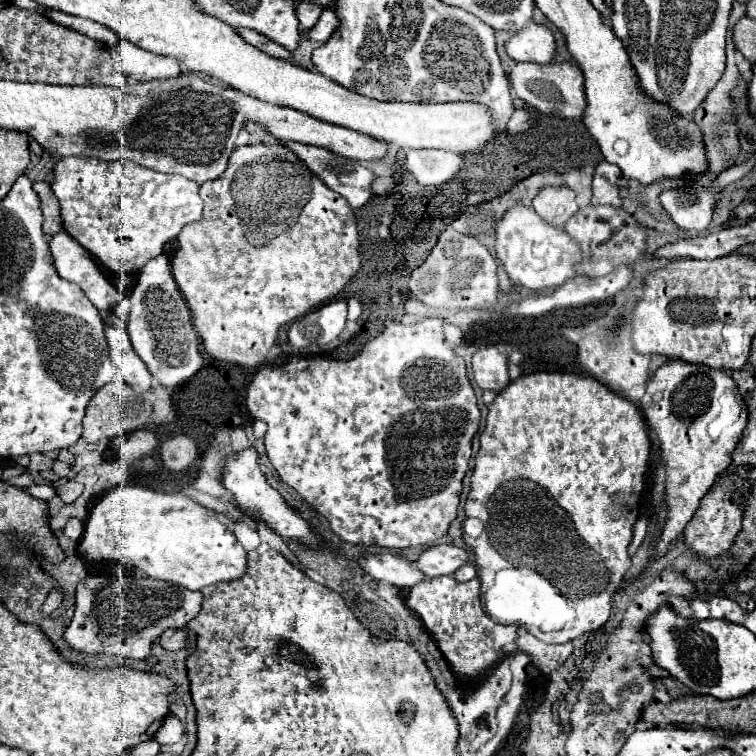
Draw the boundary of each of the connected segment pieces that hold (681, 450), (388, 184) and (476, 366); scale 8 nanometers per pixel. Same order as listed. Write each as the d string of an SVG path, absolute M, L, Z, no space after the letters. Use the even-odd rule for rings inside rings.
M670 360L658 368L648 382L642 408L648 424L656 430L662 456L666 458L666 502L668 520L656 546L656 556L666 554L670 542L676 540L700 506L702 496L716 482L716 476L730 464L730 454L746 426L746 410L742 396L726 370L708 368L704 364L688 364ZM662 392L660 402L652 402L650 394Z
M391 177L391 179L382 179L382 178L376 178L374 182L372 182L372 190L376 192L376 195L379 196L385 196L386 194L389 194L390 191L394 190L394 186L396 186L396 182Z
M486 346L480 348L472 356L472 372L474 380L482 390L502 390L508 386L508 368L506 368L506 356L494 348Z

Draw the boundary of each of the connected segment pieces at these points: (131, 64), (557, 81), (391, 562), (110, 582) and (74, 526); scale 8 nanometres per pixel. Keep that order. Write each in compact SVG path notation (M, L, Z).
M120 40L118 46L112 48L112 58L122 74L134 76L140 82L156 78L174 78L180 74L178 62L170 56L156 56L148 50L132 46L128 40Z
M516 62L508 74L512 82L512 90L516 90L516 98L526 102L548 116L560 118L582 118L586 108L584 98L584 76L576 62L558 62L552 64L536 64L536 62Z
M390 552L370 554L368 558L356 558L356 564L372 580L388 582L398 588L412 588L414 584L424 580L424 574L412 562Z
M88 576L76 586L76 612L64 632L64 638L70 646L82 652L146 658L158 636L162 636L168 628L184 628L196 618L200 606L202 592L182 590L160 580Z
M70 518L68 522L66 522L66 528L64 528L64 536L66 538L70 538L70 540L74 540L74 542L78 542L80 540L80 536L82 536L82 532L84 532L84 524L78 520L78 518Z

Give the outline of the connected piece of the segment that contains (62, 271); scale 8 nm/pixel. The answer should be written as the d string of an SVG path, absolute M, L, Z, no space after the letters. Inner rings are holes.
M64 230L52 236L50 250L60 278L78 284L100 312L108 312L118 306L122 300L120 292L104 278L94 258Z

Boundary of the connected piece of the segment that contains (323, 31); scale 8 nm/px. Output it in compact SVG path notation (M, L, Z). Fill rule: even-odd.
M328 6L328 8L324 8L324 12L322 12L318 24L316 24L316 28L312 28L306 34L306 38L312 38L312 40L324 44L326 40L330 40L330 36L332 36L332 32L334 32L336 26L340 26L340 20L336 16L336 8Z

